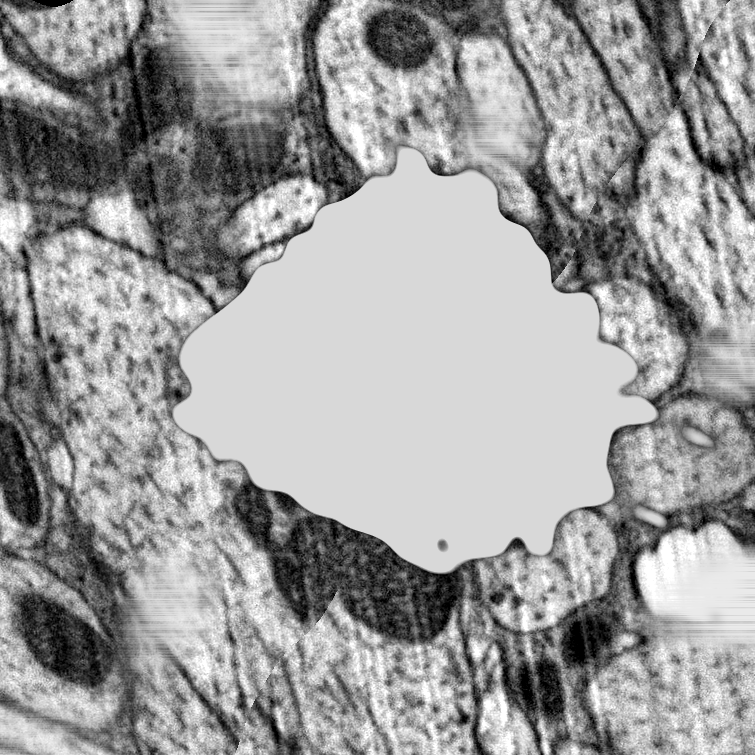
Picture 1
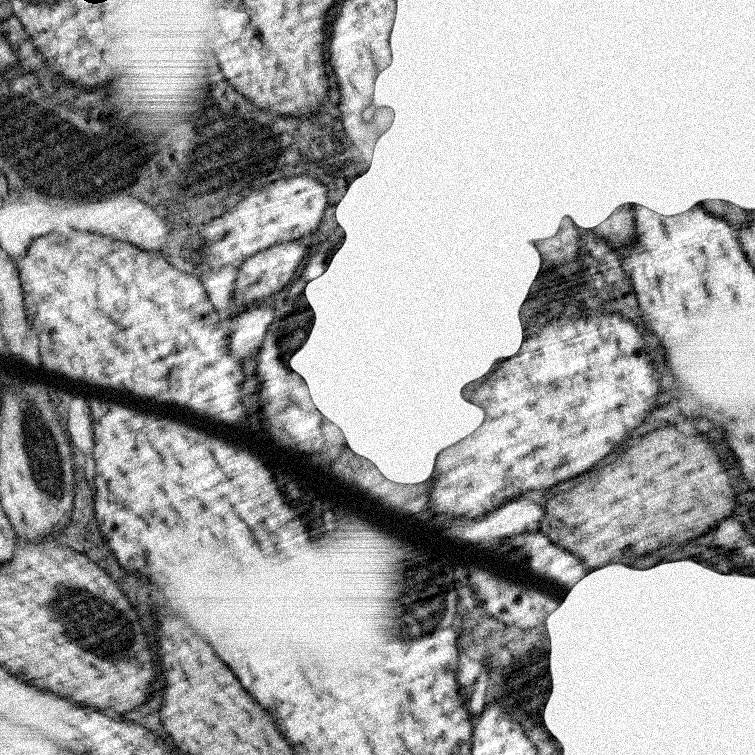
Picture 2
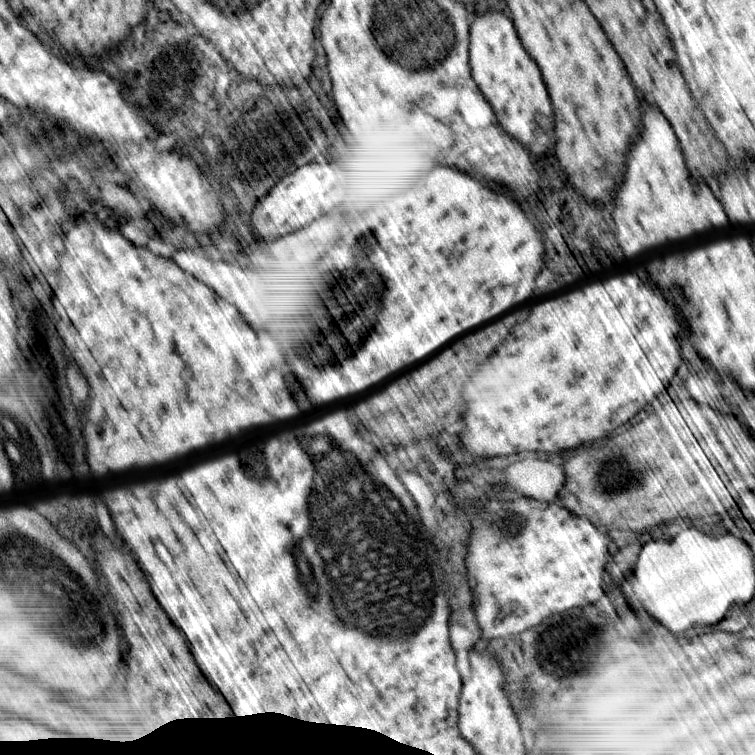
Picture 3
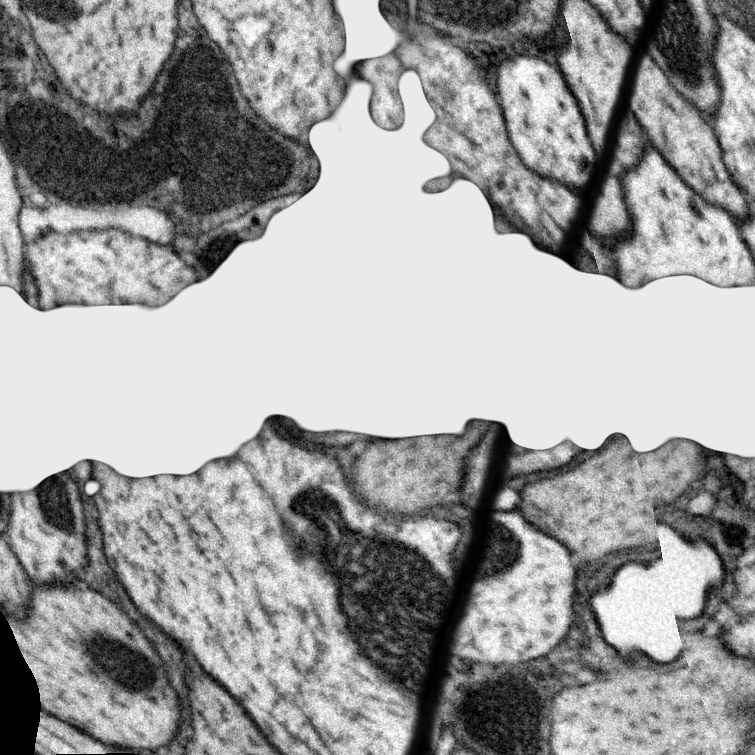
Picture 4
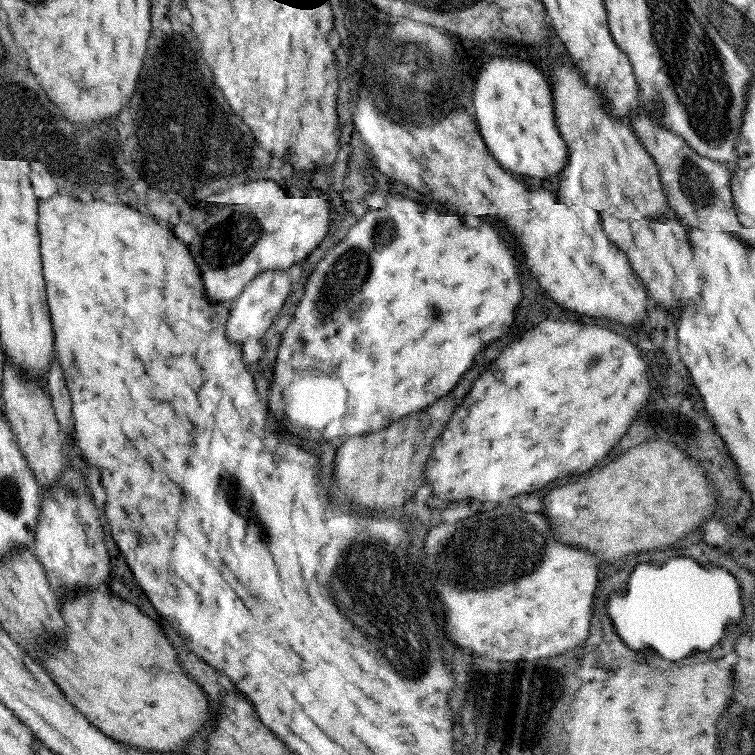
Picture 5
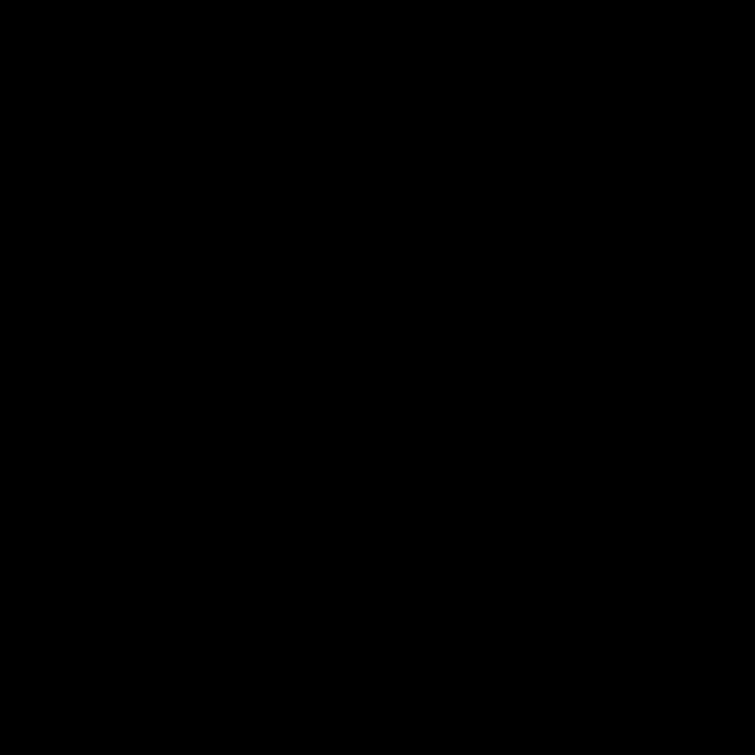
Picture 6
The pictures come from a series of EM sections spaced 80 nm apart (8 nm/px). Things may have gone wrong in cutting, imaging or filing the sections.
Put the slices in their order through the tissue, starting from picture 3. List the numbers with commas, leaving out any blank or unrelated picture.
3, 1, 2, 4, 5

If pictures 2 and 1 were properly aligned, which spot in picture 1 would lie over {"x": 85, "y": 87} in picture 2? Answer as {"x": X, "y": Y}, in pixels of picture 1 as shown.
{"x": 77, "y": 95}

